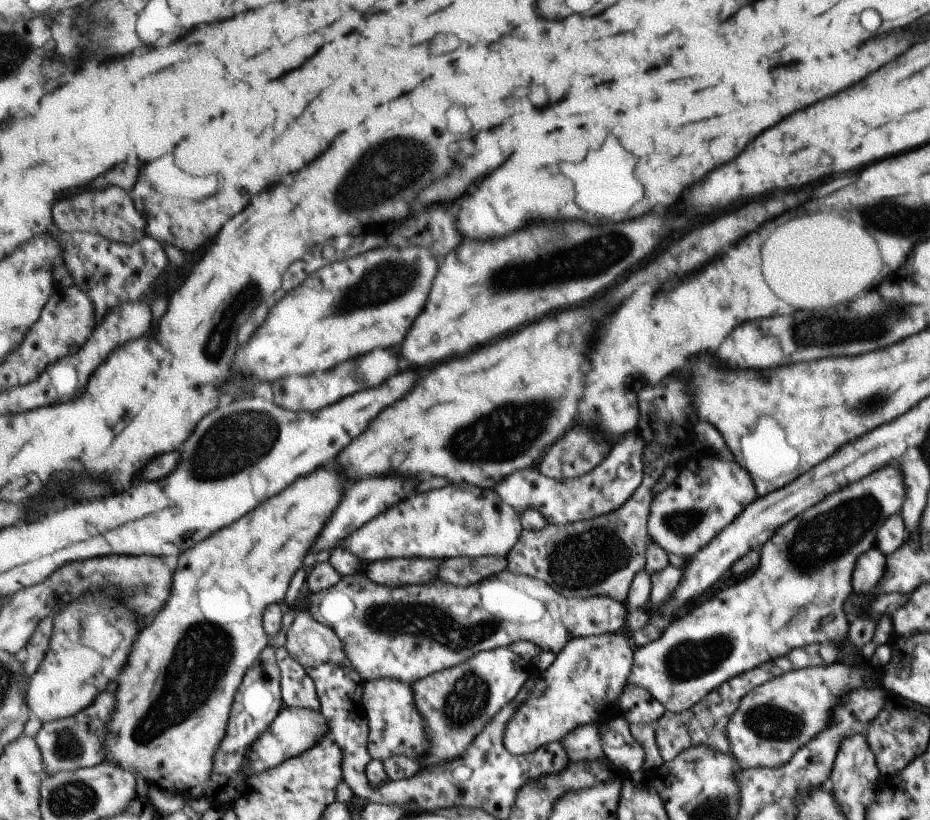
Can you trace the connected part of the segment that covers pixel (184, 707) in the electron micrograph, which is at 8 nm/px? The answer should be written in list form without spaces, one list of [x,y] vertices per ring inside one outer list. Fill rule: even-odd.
[[[335,462],[335,464],[329,464],[325,468],[319,468],[317,472],[313,472],[313,476],[303,476],[301,480],[297,480],[297,484],[291,484],[289,488],[285,488],[285,492],[281,492],[273,500],[267,500],[265,504],[257,506],[255,512],[249,512],[247,516],[237,520],[237,524],[231,524],[229,528],[221,528],[221,532],[217,532],[215,536],[209,536],[209,540],[203,540],[201,544],[197,544],[189,552],[181,554],[181,560],[179,560],[179,566],[177,566],[177,574],[175,574],[171,600],[167,601],[165,610],[158,612],[153,620],[141,631],[126,662],[127,666],[121,670],[121,676],[119,676],[116,682],[116,707],[110,716],[110,726],[109,724],[105,725],[105,728],[109,730],[104,742],[105,761],[120,765],[126,771],[135,775],[140,774],[151,784],[157,785],[163,790],[181,794],[188,801],[203,799],[209,794],[216,752],[221,746],[221,741],[227,735],[232,706],[240,690],[241,683],[244,682],[248,670],[260,658],[261,652],[269,645],[269,636],[264,629],[264,612],[267,611],[271,603],[284,604],[293,576],[299,572],[299,568],[306,569],[303,566],[305,564],[303,560],[307,558],[309,550],[317,542],[317,538],[319,538],[321,530],[325,528],[325,524],[332,518],[337,506],[339,506],[339,502],[341,502],[341,498],[345,496],[347,482],[349,482],[349,478],[343,474],[341,464]]]

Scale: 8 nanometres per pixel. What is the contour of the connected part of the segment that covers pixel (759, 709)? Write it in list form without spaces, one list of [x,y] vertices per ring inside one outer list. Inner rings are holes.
[[[837,662],[792,670],[746,692],[728,724],[732,754],[745,769],[775,768],[789,763],[799,748],[830,726],[832,708],[840,704],[846,693],[881,686],[879,671],[865,665],[854,667]],[[872,674],[877,679],[872,679]]]

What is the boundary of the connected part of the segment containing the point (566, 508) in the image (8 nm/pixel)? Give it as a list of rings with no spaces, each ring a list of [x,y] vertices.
[[[629,432],[629,434],[622,436],[621,440],[615,444],[612,452],[606,457],[604,462],[588,475],[576,479],[557,480],[545,476],[538,468],[531,469],[529,472],[517,472],[517,476],[504,480],[503,483],[499,484],[501,488],[497,488],[497,492],[517,512],[523,514],[526,510],[537,509],[548,518],[551,525],[566,525],[582,521],[583,519],[594,519],[608,515],[621,508],[641,486],[644,479],[644,468],[646,467],[644,465],[644,454],[647,444],[641,436]]]

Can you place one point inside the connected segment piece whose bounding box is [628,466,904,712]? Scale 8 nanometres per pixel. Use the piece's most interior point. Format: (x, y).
(794, 598)

